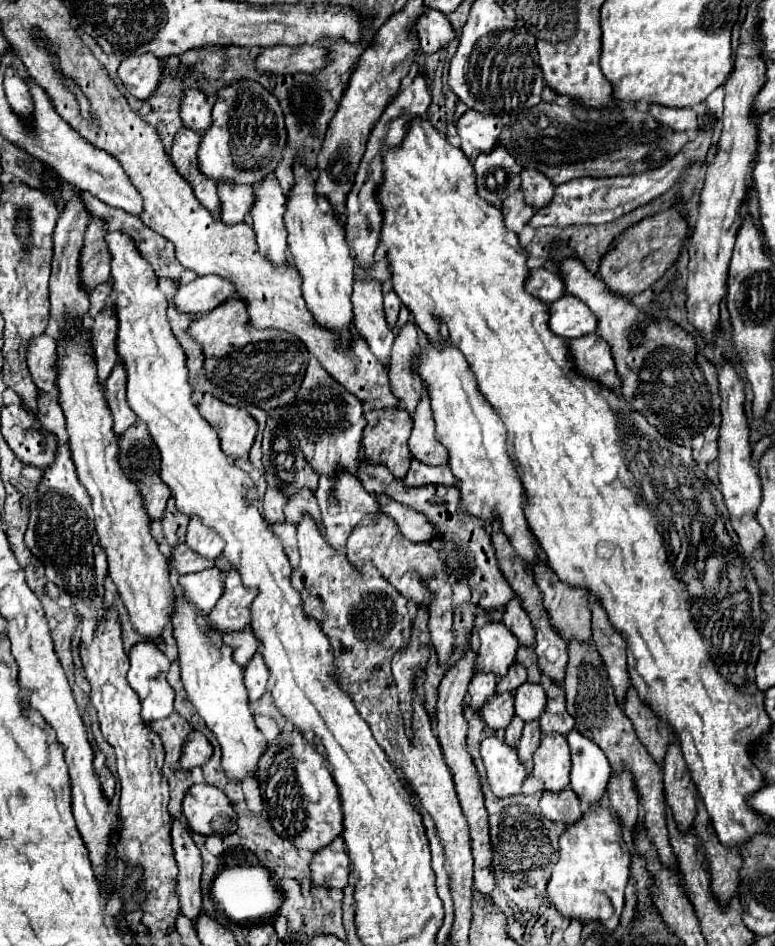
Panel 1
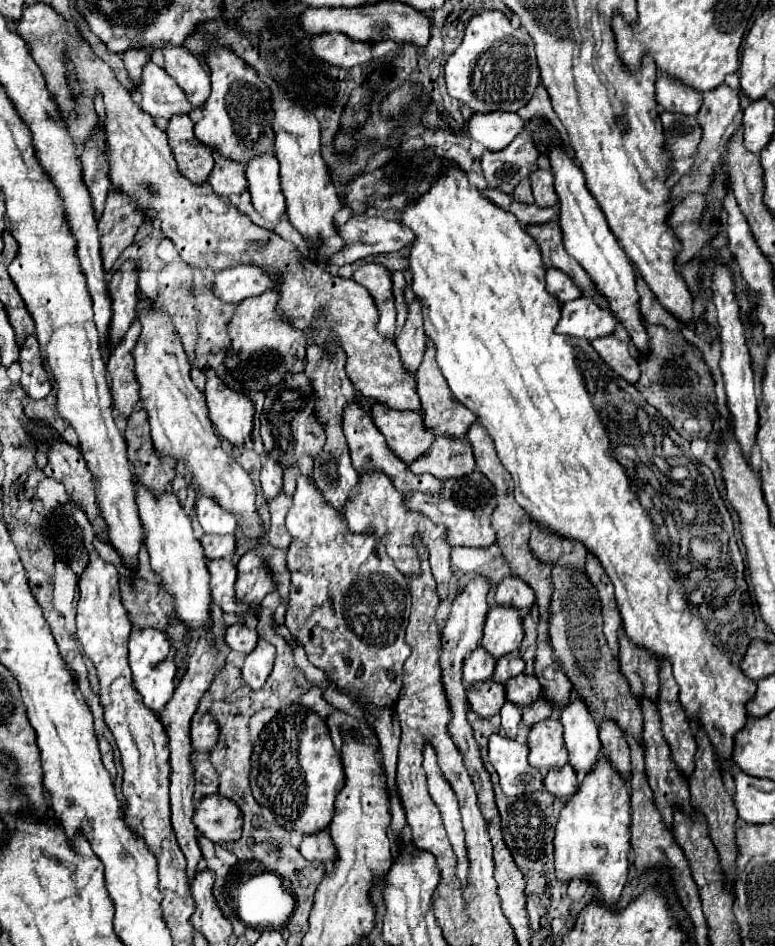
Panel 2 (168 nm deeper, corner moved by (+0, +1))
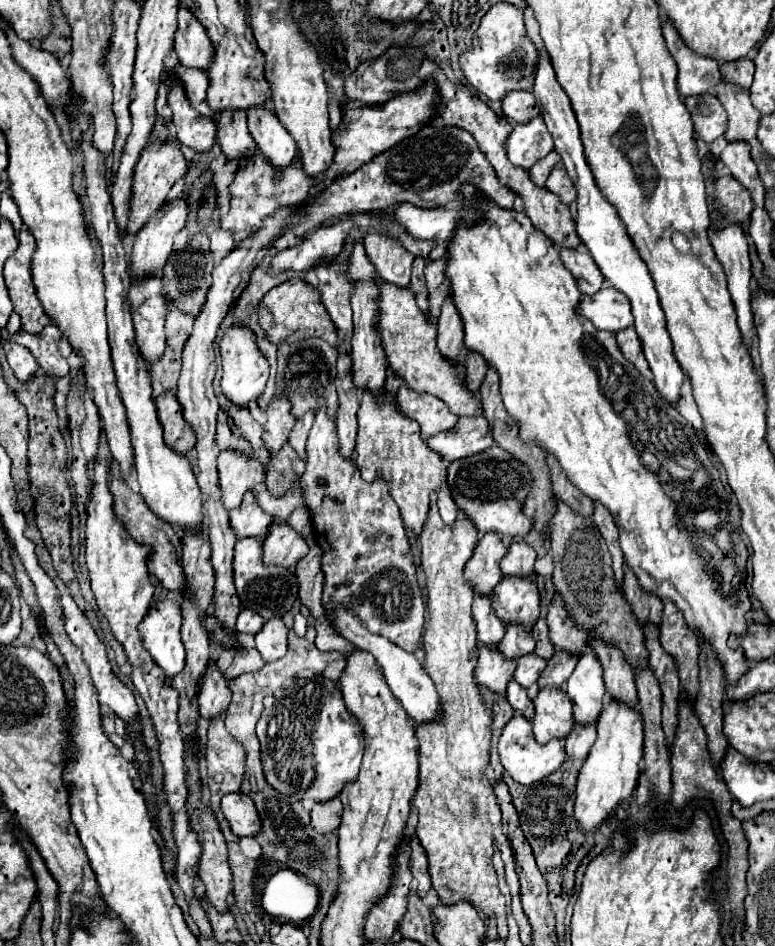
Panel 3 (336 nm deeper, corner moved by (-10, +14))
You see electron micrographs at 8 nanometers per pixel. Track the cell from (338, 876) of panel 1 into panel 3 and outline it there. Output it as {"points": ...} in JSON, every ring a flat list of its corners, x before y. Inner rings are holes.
{"points":[[332,798,328,802,316,802,312,808,312,826,316,832,334,832,340,826,342,802,340,798]]}

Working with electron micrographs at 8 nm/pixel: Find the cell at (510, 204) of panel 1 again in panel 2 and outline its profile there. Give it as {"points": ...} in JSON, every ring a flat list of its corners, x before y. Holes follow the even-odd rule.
{"points":[[522,179,514,193,512,193,512,199,518,201,518,203,526,203,526,205,532,205,534,203,534,197,532,197,532,189,530,189,530,181,528,179]]}

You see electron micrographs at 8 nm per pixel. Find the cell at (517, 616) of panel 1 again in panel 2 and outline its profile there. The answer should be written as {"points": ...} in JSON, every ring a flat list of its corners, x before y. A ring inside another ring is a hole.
{"points":[[504,577,496,587,496,603,518,607,522,615,528,615,534,605,534,593,524,581,518,581,518,577]]}

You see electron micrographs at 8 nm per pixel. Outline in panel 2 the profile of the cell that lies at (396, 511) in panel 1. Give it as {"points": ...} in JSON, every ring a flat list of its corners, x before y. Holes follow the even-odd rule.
{"points":[[474,471,460,479,444,481,442,497,422,497,422,495,408,495,404,505,410,511,418,511,426,515,432,523,446,527,446,541,450,547,488,547,496,541,494,531,490,527,490,513,494,509,494,487,482,473]]}

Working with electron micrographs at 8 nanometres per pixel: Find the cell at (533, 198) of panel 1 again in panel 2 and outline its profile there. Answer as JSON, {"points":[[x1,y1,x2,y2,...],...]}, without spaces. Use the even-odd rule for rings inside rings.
{"points":[[536,169,530,175,530,183,532,183,532,191,534,191,534,199,538,207,550,207,558,203,558,195,554,191,554,175,552,171,544,171,544,169]]}

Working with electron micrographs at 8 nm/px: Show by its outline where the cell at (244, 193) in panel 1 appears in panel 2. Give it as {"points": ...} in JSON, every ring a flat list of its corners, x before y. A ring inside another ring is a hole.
{"points":[[214,153,214,169,210,173,210,185,216,195,220,197,232,197,242,195,248,187,244,177,244,165,234,165,234,161,226,161,224,157,218,157]]}

